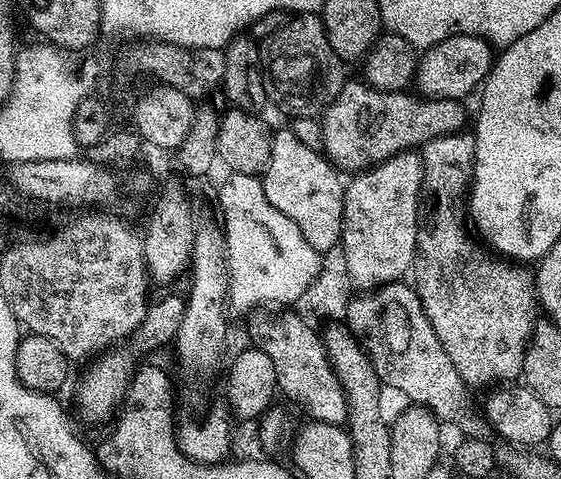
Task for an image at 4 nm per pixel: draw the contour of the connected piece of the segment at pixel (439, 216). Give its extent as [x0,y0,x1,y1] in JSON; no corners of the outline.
[416,131,540,386]

